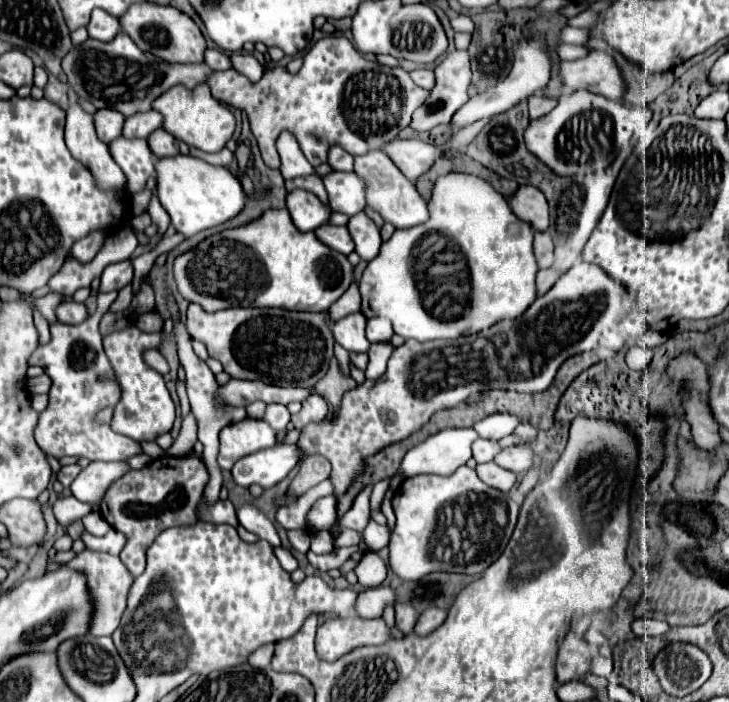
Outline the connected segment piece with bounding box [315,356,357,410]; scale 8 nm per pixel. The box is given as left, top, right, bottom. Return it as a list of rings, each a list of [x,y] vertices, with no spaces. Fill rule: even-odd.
[[[333,356],[331,364],[329,364],[329,370],[327,370],[325,378],[321,378],[321,380],[317,382],[315,392],[323,394],[323,396],[327,398],[327,402],[331,404],[331,408],[337,410],[337,408],[339,408],[339,402],[341,402],[341,396],[345,394],[345,390],[355,388],[355,384],[357,384],[357,382],[355,382],[351,376],[345,376],[345,374],[341,372],[339,362],[337,362],[337,358]]]

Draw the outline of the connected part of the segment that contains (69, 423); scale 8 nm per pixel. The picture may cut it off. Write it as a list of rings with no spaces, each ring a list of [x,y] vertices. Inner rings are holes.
[[[99,308],[93,316],[89,316],[89,320],[77,326],[69,326],[61,322],[53,324],[51,342],[39,346],[29,358],[29,365],[45,368],[47,376],[53,382],[49,390],[49,404],[39,414],[35,426],[35,442],[43,452],[55,458],[85,456],[91,460],[89,464],[111,462],[115,474],[119,472],[121,478],[124,460],[143,454],[143,450],[139,442],[119,432],[113,432],[109,424],[95,424],[97,412],[101,412],[103,408],[113,408],[121,398],[121,386],[101,346],[101,334],[99,334],[101,314],[103,312]]]

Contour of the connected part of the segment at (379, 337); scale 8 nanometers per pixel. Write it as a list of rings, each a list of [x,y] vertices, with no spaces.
[[[369,318],[367,320],[367,328],[365,328],[365,334],[367,334],[367,340],[369,342],[385,342],[385,340],[391,340],[393,336],[393,328],[389,324],[387,318]]]

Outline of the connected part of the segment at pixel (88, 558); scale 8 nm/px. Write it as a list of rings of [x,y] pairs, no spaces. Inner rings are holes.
[[[83,550],[79,552],[73,560],[69,560],[67,564],[49,564],[45,572],[55,572],[61,566],[67,566],[71,570],[77,570],[81,574],[85,574],[87,578],[87,588],[89,588],[89,596],[93,600],[93,614],[91,614],[91,622],[89,622],[89,632],[93,636],[111,636],[121,620],[121,612],[125,610],[125,596],[129,592],[129,584],[133,582],[133,576],[129,576],[129,570],[125,568],[125,564],[119,560],[119,556],[111,556],[105,552],[93,552],[93,550]]]

